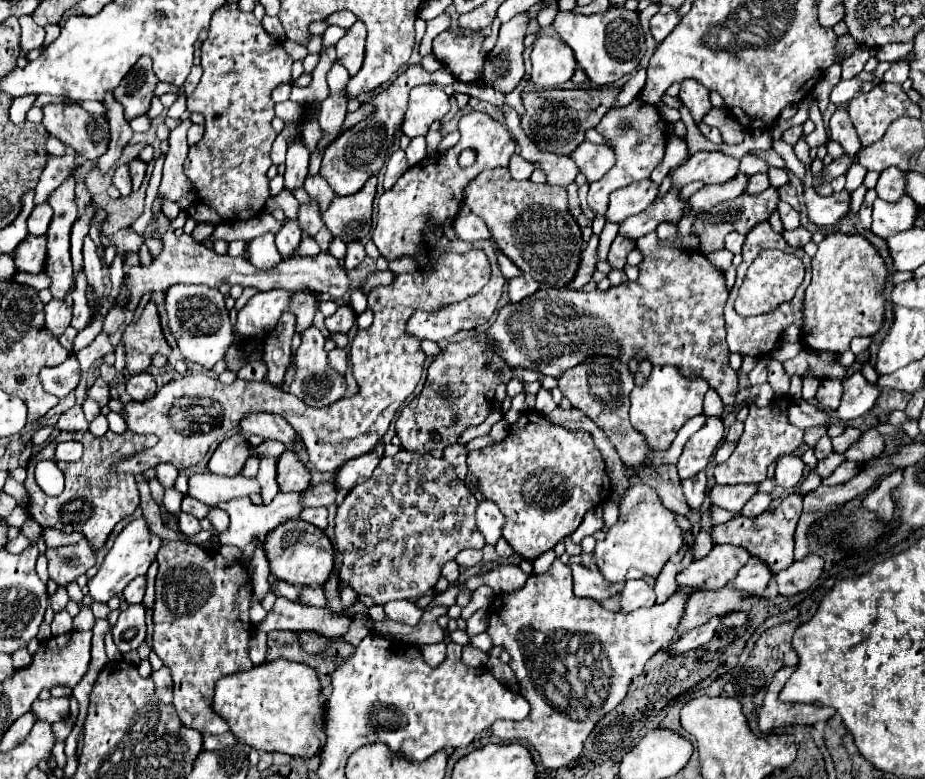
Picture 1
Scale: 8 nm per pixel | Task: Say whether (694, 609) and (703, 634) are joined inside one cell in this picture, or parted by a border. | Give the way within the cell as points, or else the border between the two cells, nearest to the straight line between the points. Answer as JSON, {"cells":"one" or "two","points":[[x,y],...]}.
{"cells":"two","points":[[670,644],[674,644],[685,634],[706,624],[714,615],[724,615]]}

